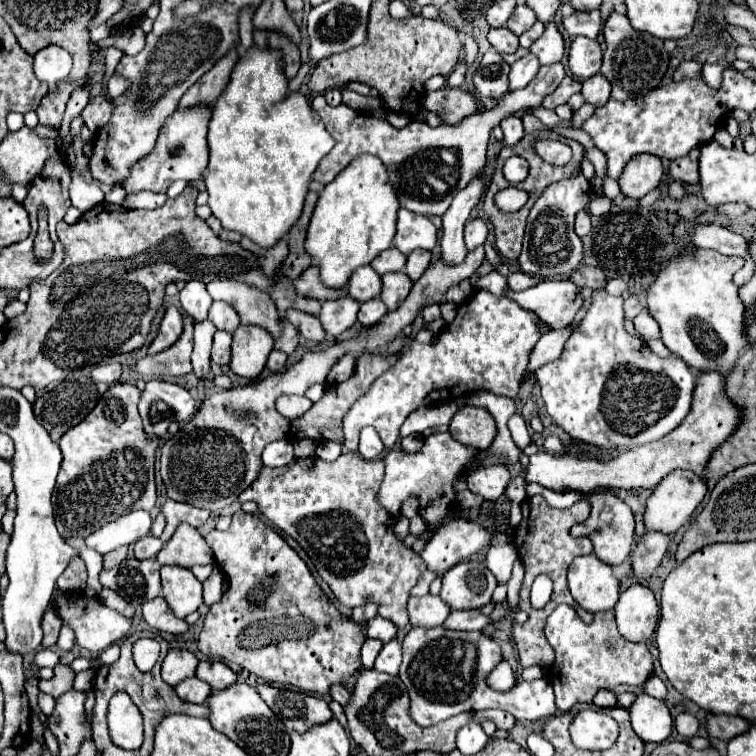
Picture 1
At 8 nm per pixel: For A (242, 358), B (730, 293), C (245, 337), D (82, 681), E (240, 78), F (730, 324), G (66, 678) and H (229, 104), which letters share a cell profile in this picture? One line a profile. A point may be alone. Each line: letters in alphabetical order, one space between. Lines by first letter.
A C
B F
D
E H
G

